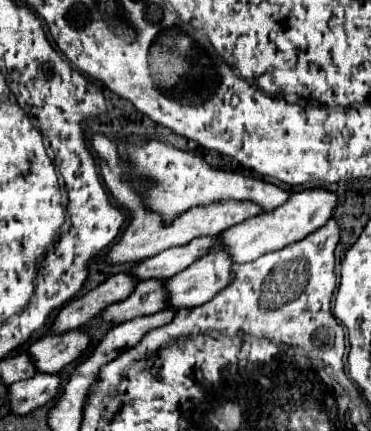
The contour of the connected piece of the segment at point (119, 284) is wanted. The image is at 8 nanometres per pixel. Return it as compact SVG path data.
M116 273L110 279L106 279L96 289L88 291L86 295L70 301L64 305L54 321L54 333L62 333L68 329L78 329L94 321L106 307L112 303L124 301L134 289L136 279L132 279L132 273Z

